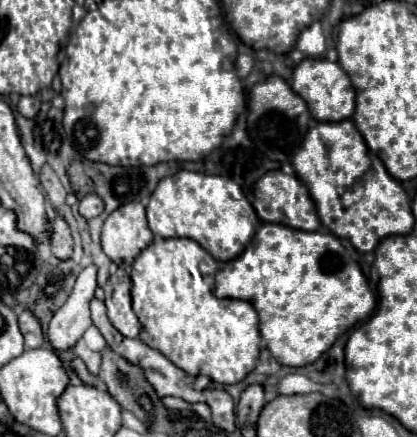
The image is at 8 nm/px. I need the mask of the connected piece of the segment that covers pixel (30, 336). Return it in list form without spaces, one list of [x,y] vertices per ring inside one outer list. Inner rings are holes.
[[[20,311],[18,313],[18,319],[20,319],[20,329],[24,333],[24,339],[26,339],[26,345],[28,347],[42,347],[44,345],[44,331],[42,331],[42,323],[40,319],[32,313],[32,311]]]

